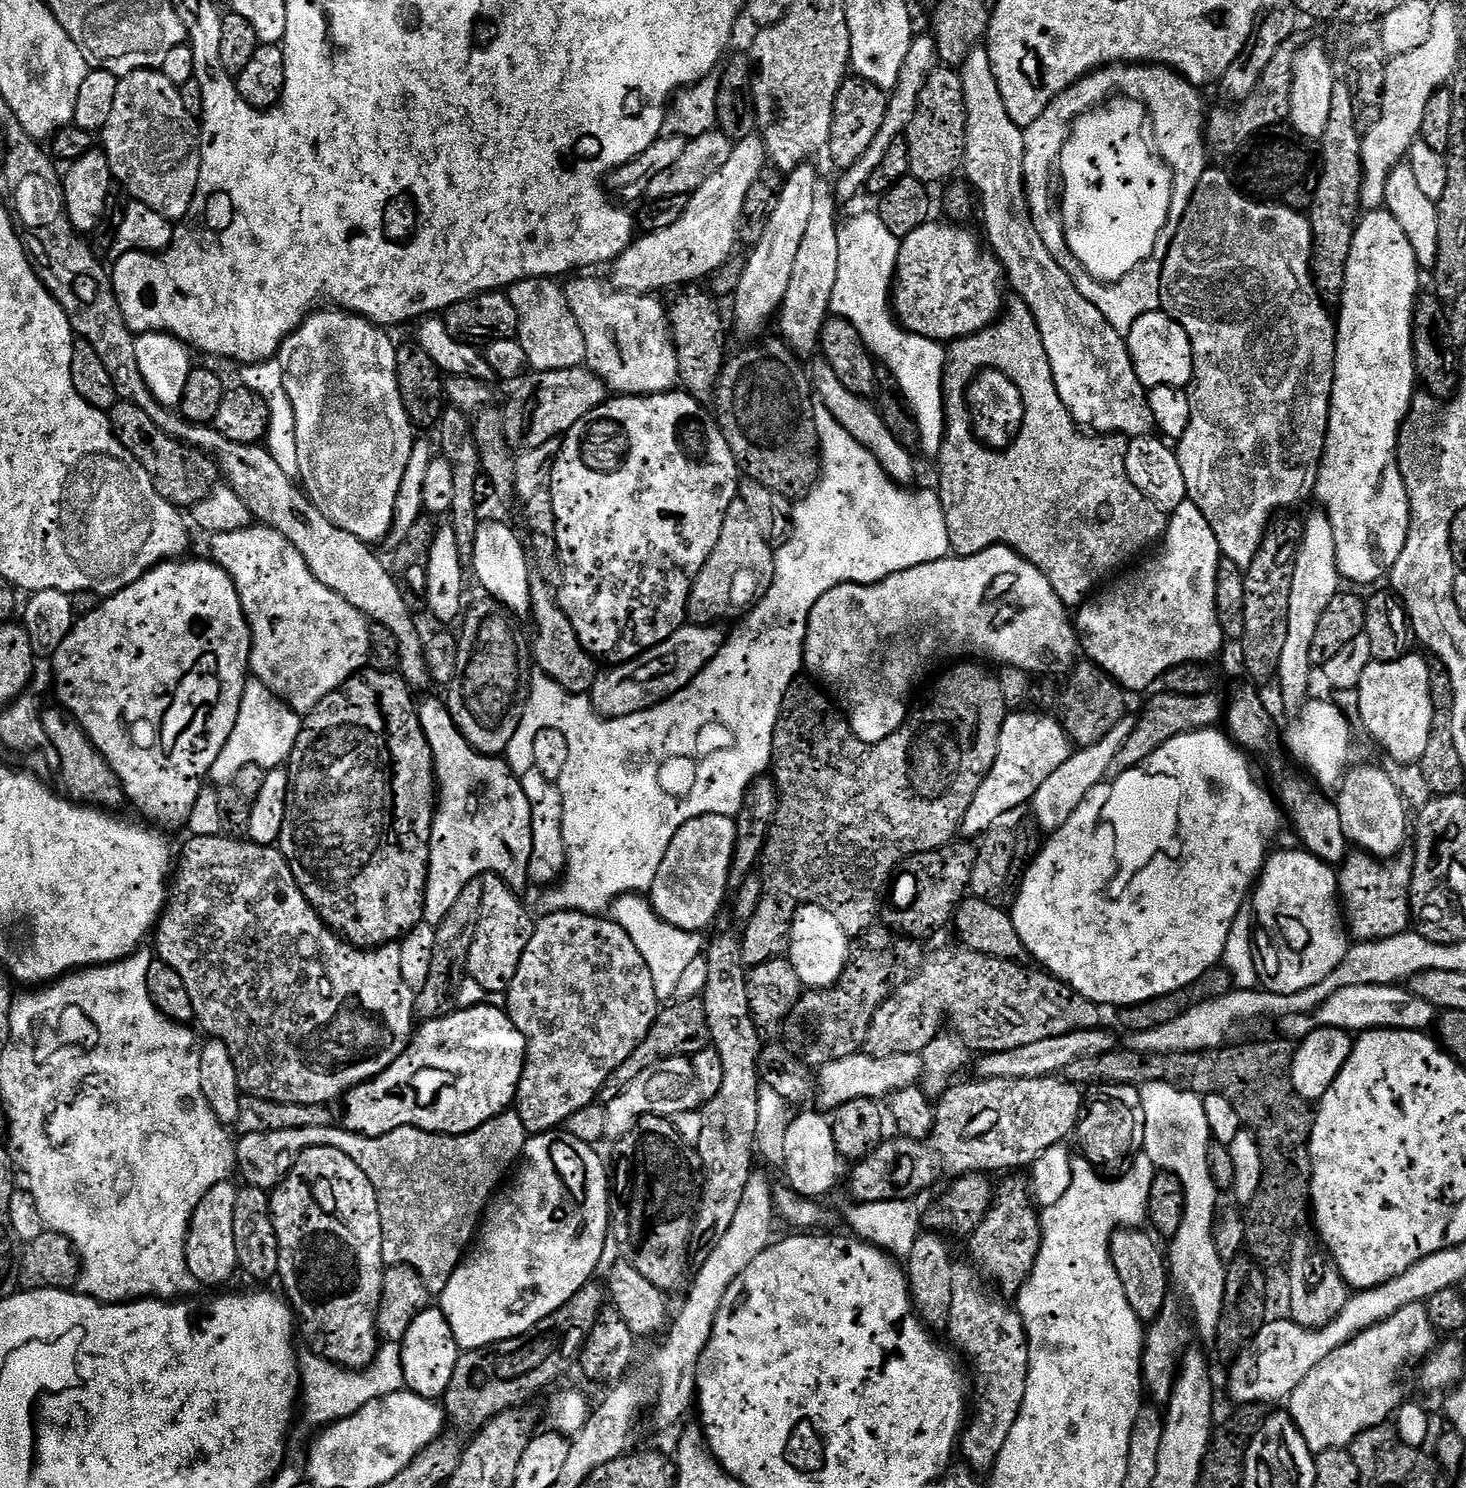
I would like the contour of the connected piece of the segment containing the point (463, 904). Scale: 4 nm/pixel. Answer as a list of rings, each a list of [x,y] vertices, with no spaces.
[[[483,879],[472,880],[458,894],[458,902],[454,902],[450,914],[436,928],[436,957],[430,970],[430,978],[423,992],[416,993],[416,1015],[421,1021],[441,1020],[457,1011],[456,999],[460,996],[460,987],[468,976],[468,951],[476,937],[476,927],[482,914],[482,896],[484,894]]]

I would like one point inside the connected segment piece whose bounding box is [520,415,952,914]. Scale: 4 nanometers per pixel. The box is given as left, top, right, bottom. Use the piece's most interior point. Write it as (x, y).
(857, 526)

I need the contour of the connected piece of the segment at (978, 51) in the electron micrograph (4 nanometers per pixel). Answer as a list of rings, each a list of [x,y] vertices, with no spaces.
[[[978,46],[974,50],[970,50],[970,54],[966,58],[966,62],[961,64],[959,69],[962,78],[962,90],[966,94],[966,154],[964,155],[963,175],[968,175],[967,183],[974,189],[975,195],[978,197],[978,204],[984,207],[984,220],[988,223],[988,236],[992,239],[991,247],[998,253],[1005,269],[1006,280],[1017,297],[1026,302],[1026,306],[1030,306],[1030,310],[1034,314],[1034,318],[1038,322],[1038,328],[1042,334],[1042,344],[1046,346],[1046,358],[1050,358],[1050,370],[1054,374],[1054,386],[1058,386],[1058,398],[1062,398],[1062,402],[1066,406],[1066,410],[1076,421],[1077,425],[1083,426],[1085,429],[1091,430],[1096,434],[1119,434],[1125,438],[1135,438],[1137,436],[1149,435],[1156,428],[1156,418],[1150,408],[1148,401],[1149,389],[1142,386],[1142,382],[1138,378],[1138,374],[1134,368],[1132,355],[1128,352],[1128,341],[1118,331],[1114,330],[1114,326],[1110,326],[1108,317],[1102,314],[1102,310],[1098,310],[1098,306],[1094,306],[1094,302],[1090,302],[1080,293],[1078,286],[1074,286],[1074,282],[1070,278],[1070,274],[1066,274],[1066,270],[1062,266],[1058,266],[1058,262],[1054,258],[1054,254],[1050,254],[1050,250],[1046,250],[1046,242],[1042,242],[1042,238],[1038,234],[1038,230],[1032,221],[1032,215],[1028,209],[1028,195],[1024,189],[1024,128],[1014,122],[1012,113],[1008,110],[1008,103],[1002,98],[1002,90],[998,90],[998,78],[994,78],[994,66],[990,62],[990,54],[987,47]]]

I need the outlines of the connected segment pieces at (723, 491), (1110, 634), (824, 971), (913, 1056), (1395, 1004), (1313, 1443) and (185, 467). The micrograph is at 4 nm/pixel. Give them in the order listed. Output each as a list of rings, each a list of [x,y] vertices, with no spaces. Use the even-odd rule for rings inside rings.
[[[684,390],[659,392],[653,396],[620,394],[609,398],[602,406],[590,410],[590,414],[582,418],[582,422],[575,424],[563,437],[563,442],[556,463],[552,465],[550,485],[556,519],[556,551],[559,563],[564,563],[564,585],[558,588],[560,608],[566,618],[570,618],[570,626],[574,626],[578,642],[582,642],[582,646],[593,658],[605,656],[613,665],[624,664],[628,660],[637,660],[643,652],[666,642],[670,634],[684,627],[688,620],[688,599],[692,593],[692,582],[702,566],[706,566],[722,534],[726,510],[730,510],[730,506],[738,499],[742,473],[722,434],[717,417]]]
[[[1186,499],[1182,501],[1171,513],[1168,522],[1168,532],[1164,535],[1162,547],[1159,551],[1160,550],[1160,557],[1158,557],[1157,560],[1152,560],[1149,564],[1144,564],[1141,568],[1134,569],[1133,572],[1125,571],[1123,573],[1125,576],[1122,577],[1121,580],[1113,579],[1103,591],[1085,600],[1074,616],[1074,627],[1078,633],[1079,639],[1082,641],[1083,655],[1085,652],[1085,654],[1088,655],[1085,657],[1087,657],[1091,663],[1098,665],[1106,674],[1113,676],[1129,693],[1146,691],[1155,680],[1157,683],[1157,681],[1163,677],[1164,673],[1169,672],[1171,668],[1179,664],[1195,664],[1197,662],[1211,661],[1211,656],[1218,655],[1220,647],[1223,646],[1224,640],[1226,641],[1224,625],[1220,623],[1220,611],[1216,608],[1216,599],[1218,598],[1218,574],[1220,573],[1220,562],[1222,559],[1220,543],[1206,514],[1204,514],[1196,504],[1193,504],[1191,500]]]
[[[803,904],[792,923],[792,938],[786,953],[798,974],[801,985],[808,990],[834,988],[850,959],[850,937],[830,910],[817,904]]]
[[[899,1052],[890,1058],[877,1060],[875,1056],[857,1054],[850,1058],[838,1058],[824,1064],[818,1070],[818,1103],[824,1110],[834,1110],[851,1100],[866,1098],[880,1100],[903,1088],[913,1087],[923,1077],[924,1066],[921,1057],[914,1052]]]
[[[1395,984],[1378,986],[1346,986],[1334,993],[1325,1004],[1320,1005],[1311,1014],[1287,1017],[1283,1035],[1288,1038],[1303,1038],[1315,1032],[1317,1028],[1343,1028],[1349,1034],[1374,1032],[1381,1028],[1406,1030],[1407,1032],[1424,1032],[1435,1025],[1438,1009],[1422,998],[1411,987]]]
[[[1423,1303],[1402,1306],[1398,1314],[1370,1326],[1346,1342],[1330,1358],[1324,1358],[1302,1378],[1290,1397],[1291,1415],[1300,1433],[1306,1438],[1310,1450],[1319,1454],[1331,1448],[1348,1448],[1366,1430],[1388,1424],[1395,1417],[1401,1404],[1405,1403],[1404,1388],[1400,1385],[1400,1375],[1417,1362],[1432,1355],[1438,1347],[1438,1331],[1431,1322],[1429,1309]]]
[[[117,399],[116,405],[110,410],[112,428],[117,438],[146,466],[158,494],[175,504],[181,510],[191,509],[193,504],[207,500],[212,494],[218,480],[218,465],[213,457],[207,456],[199,448],[192,448],[180,440],[167,436],[152,419],[138,406]],[[217,476],[217,480],[216,480]],[[216,480],[216,481],[215,481]]]

